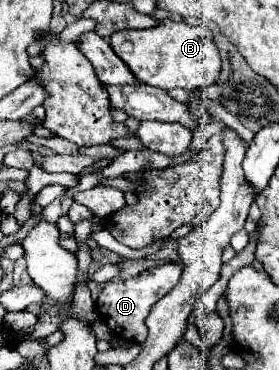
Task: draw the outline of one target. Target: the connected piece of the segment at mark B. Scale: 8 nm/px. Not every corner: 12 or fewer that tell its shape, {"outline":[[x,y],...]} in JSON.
{"outline":[[164,19],[116,31],[110,47],[138,83],[212,85],[220,53],[204,25]]}

